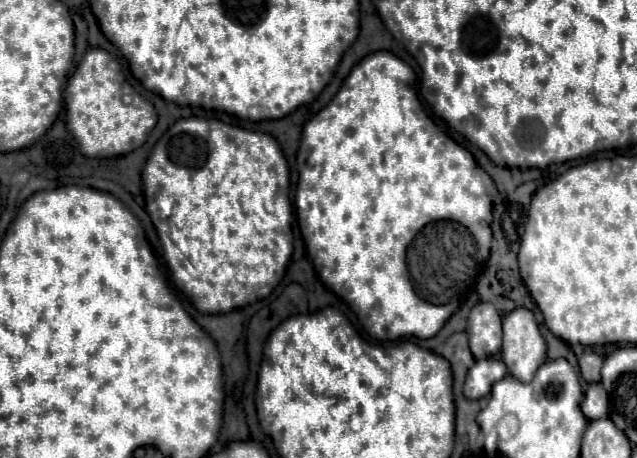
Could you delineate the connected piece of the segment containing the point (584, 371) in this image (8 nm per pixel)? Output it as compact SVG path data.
M585 351L581 357L579 357L579 369L581 369L581 377L587 381L587 383L597 383L601 381L601 365L603 365L603 357L593 353L593 351Z

